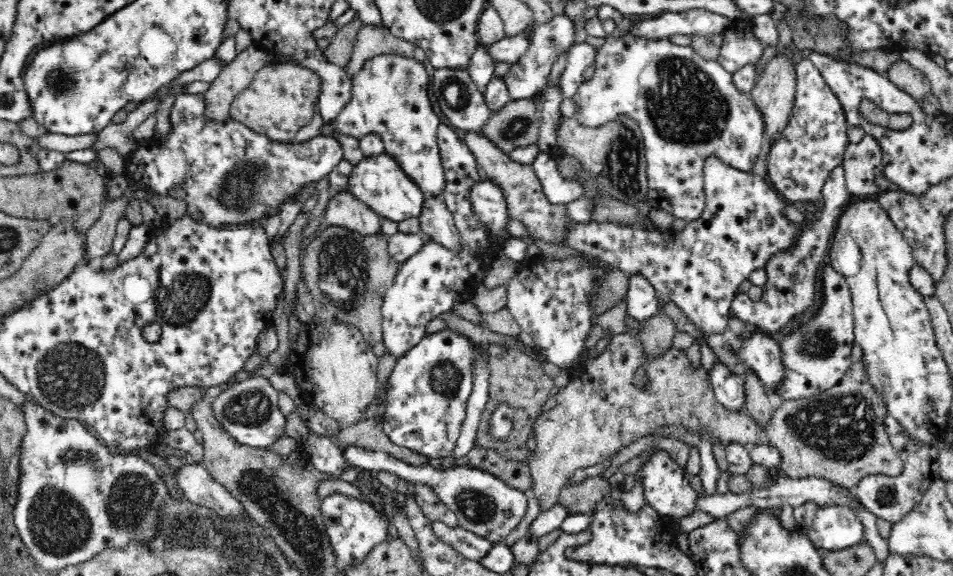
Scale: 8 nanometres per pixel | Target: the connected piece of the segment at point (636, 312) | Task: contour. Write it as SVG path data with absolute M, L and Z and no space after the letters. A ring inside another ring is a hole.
M631 277L626 318L640 321L660 312L656 295L648 282L642 278Z

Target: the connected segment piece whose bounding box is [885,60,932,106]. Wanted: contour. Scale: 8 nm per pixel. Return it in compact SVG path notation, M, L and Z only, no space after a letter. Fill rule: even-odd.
M897 60L890 65L885 75L898 86L898 88L908 93L916 104L922 106L926 96L932 94L931 82L916 69L913 69L908 63Z

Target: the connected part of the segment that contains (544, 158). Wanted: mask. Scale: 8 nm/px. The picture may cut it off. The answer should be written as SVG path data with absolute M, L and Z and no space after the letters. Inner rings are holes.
M550 152L540 153L532 164L546 190L547 197L552 202L572 202L576 198L586 196L588 185L572 178L566 178L559 171L558 162L552 158Z

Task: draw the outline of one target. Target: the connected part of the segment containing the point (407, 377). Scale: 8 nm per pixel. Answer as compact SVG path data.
M442 330L424 336L398 358L390 378L392 389L381 422L393 445L410 449L423 457L448 456L465 419L465 404L474 384L470 350L472 342Z

